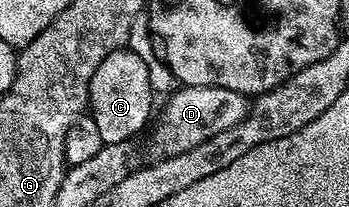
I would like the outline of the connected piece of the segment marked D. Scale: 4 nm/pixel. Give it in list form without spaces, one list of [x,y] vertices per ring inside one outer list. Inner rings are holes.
[[[200,85],[180,86],[176,92],[167,98],[167,106],[163,114],[154,122],[151,133],[152,158],[160,159],[173,155],[185,154],[193,147],[217,135],[227,127],[236,126],[246,118],[249,99],[243,93],[231,91],[223,87],[201,87]]]

